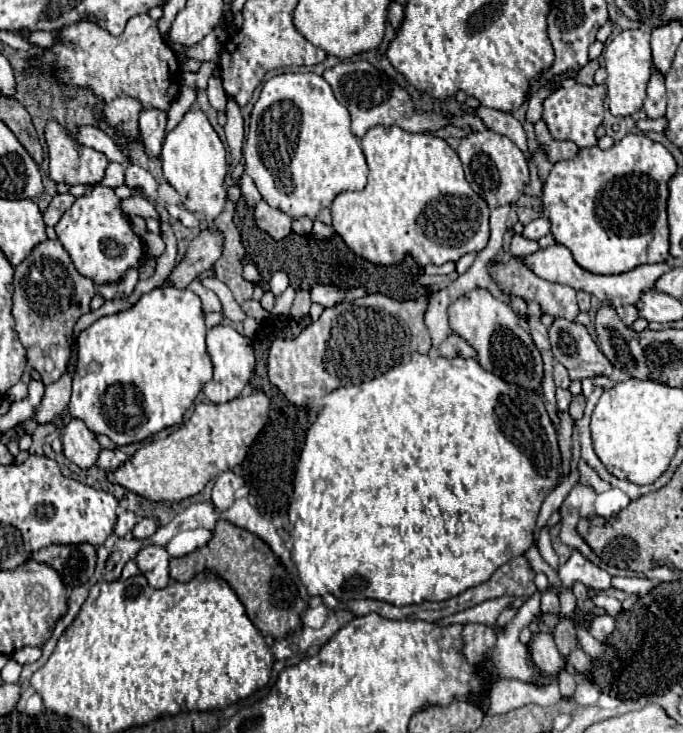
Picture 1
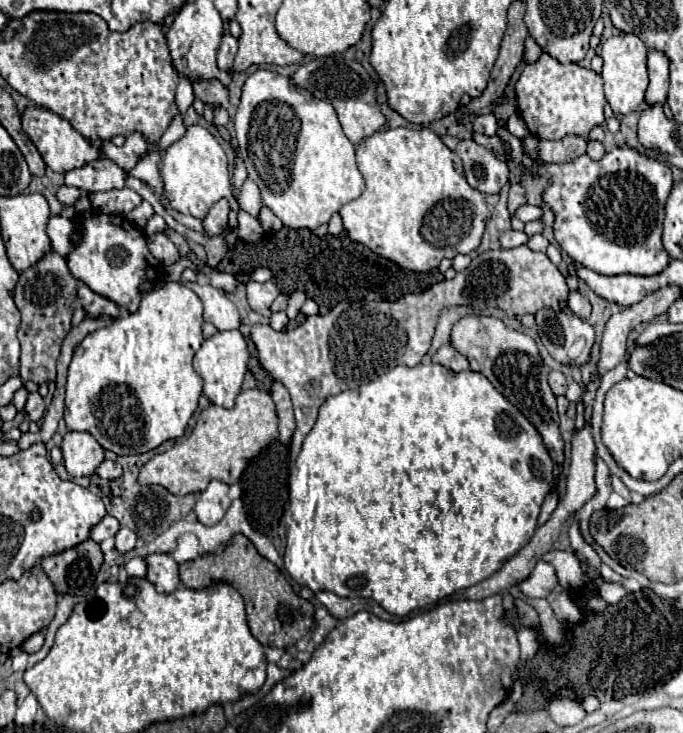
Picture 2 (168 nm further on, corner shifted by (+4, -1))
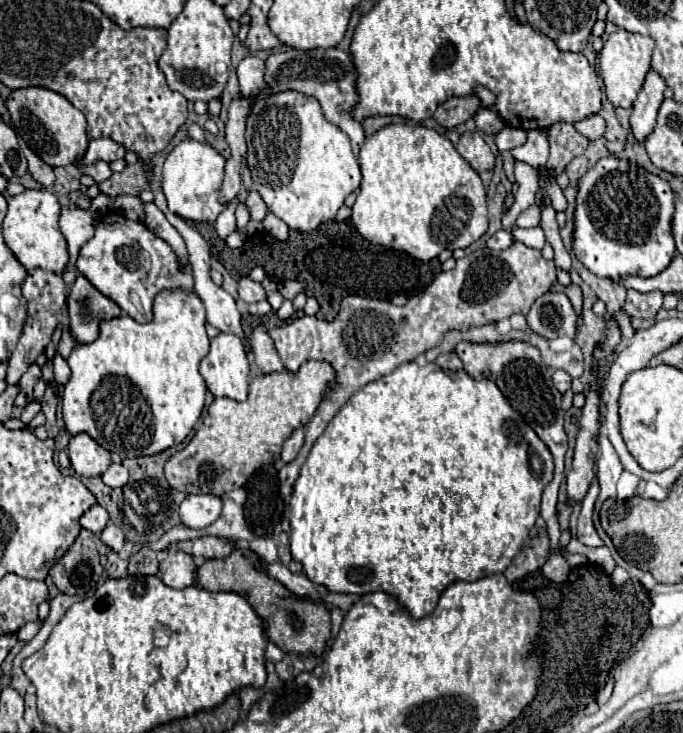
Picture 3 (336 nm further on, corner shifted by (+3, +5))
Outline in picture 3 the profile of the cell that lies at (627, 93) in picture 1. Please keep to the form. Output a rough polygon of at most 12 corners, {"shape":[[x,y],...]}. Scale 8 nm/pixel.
{"shape":[[616,30],[598,54],[604,94],[632,108],[654,40]]}

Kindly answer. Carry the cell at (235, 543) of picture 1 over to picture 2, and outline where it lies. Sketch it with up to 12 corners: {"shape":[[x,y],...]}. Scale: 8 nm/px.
{"shape":[[251,540],[179,564],[187,588],[213,580],[243,596],[251,634],[287,648],[315,608]]}

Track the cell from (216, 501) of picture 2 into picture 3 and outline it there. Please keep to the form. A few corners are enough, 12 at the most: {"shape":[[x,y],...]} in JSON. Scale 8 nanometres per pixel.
{"shape":[[190,494],[180,504],[180,522],[210,526],[222,510],[212,494]]}

